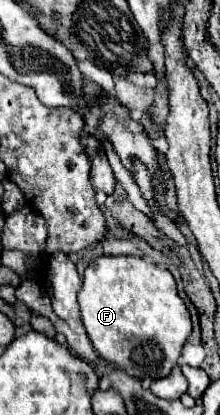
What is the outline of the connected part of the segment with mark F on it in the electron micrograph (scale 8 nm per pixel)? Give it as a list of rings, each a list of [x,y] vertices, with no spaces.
[[[102,255],[90,261],[78,303],[94,349],[136,379],[166,377],[192,333],[190,313],[176,291],[174,277],[142,257]]]

